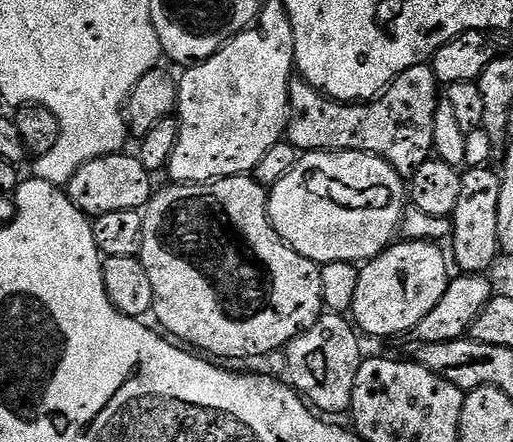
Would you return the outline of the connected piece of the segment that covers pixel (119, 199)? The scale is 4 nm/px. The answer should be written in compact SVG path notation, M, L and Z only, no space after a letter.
M127 154L102 155L81 165L81 169L73 173L65 190L73 205L77 205L77 209L81 209L84 215L94 217L105 213L139 211L146 208L153 194L152 172L147 171L145 165L141 165L141 161L134 154Z

